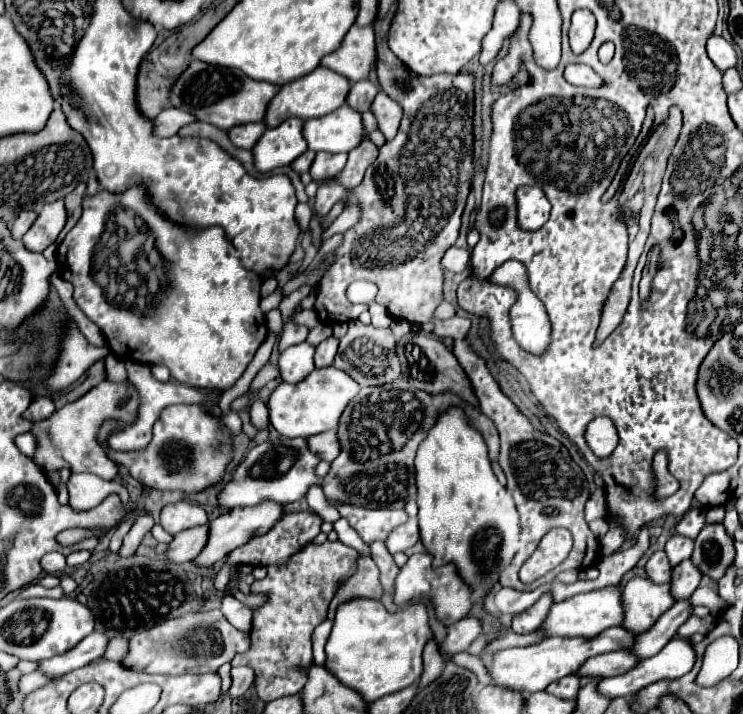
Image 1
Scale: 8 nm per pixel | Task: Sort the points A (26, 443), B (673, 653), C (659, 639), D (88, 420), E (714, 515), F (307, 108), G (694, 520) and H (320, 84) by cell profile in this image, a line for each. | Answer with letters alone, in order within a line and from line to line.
A
B
C
D
E
F H
G

